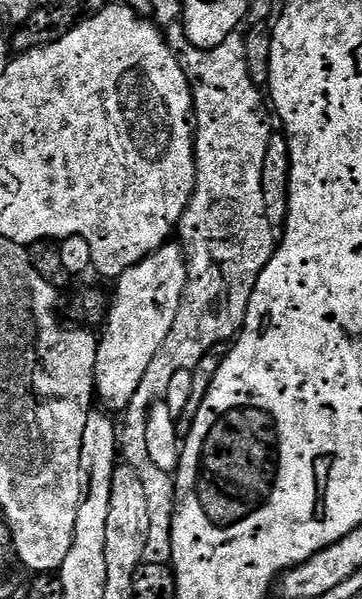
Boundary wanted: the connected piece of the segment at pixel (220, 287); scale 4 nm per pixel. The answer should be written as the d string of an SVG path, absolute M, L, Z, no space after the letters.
M179 23L168 24L165 36L171 49L179 56L185 75L191 80L191 94L195 100L195 191L177 230L178 236L183 236L181 244L187 255L187 293L177 311L173 331L169 331L169 339L165 339L153 363L149 363L149 371L145 371L141 387L137 387L137 395L133 395L125 410L127 426L124 429L122 426L121 429L121 457L143 476L145 491L149 495L149 543L145 543L143 563L170 565L173 555L171 524L175 514L175 482L172 474L163 473L150 461L148 440L145 439L148 414L153 404L166 398L169 383L173 383L173 375L177 375L177 371L198 370L201 359L205 359L209 351L226 346L239 336L247 318L249 299L253 295L257 279L275 254L277 233L266 218L265 195L262 193L262 168L273 134L271 121L267 118L269 101L264 90L255 85L250 77L244 38L233 35L217 47L202 49L187 38L187 30Z

